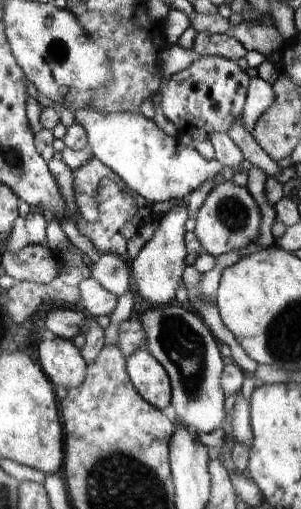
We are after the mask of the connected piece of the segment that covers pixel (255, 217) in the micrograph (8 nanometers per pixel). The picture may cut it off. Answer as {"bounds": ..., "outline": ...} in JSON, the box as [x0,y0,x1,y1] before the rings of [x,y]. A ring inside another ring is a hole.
{"bounds":[194,175,261,257],"outline":[[[229,175],[218,181],[197,212],[194,232],[201,242],[202,249],[214,257],[232,251],[242,250],[250,243],[259,240],[261,212],[258,203],[246,187],[232,183]]]}

